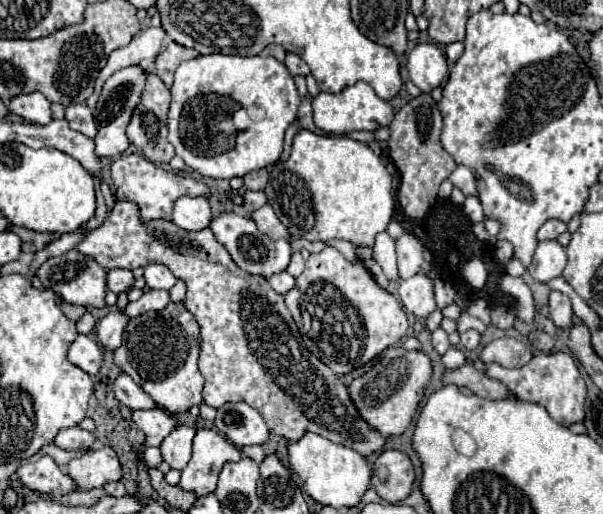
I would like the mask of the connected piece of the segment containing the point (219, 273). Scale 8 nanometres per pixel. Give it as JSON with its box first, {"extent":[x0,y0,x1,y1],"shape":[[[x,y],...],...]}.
{"extent":[78,200,386,456],"shape":[[[116,200],[104,224],[88,232],[78,250],[108,270],[164,264],[186,282],[182,304],[200,324],[198,366],[204,376],[204,404],[220,408],[224,402],[246,402],[264,416],[270,432],[286,440],[300,440],[310,430],[362,456],[386,444],[386,438],[358,416],[342,380],[324,362],[310,360],[282,294],[274,292],[264,276],[242,272],[210,228],[186,232],[170,220],[142,224],[138,204]]]}

